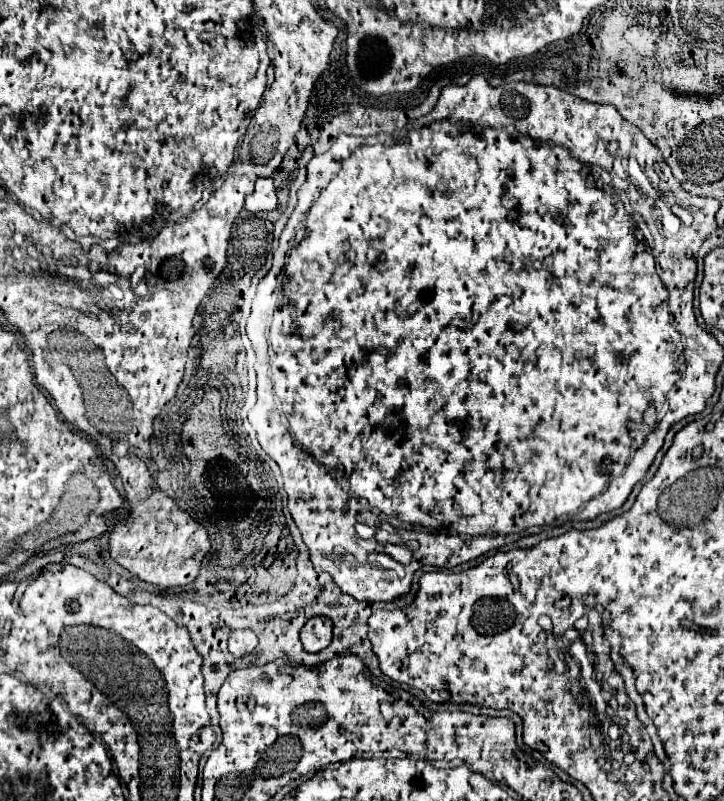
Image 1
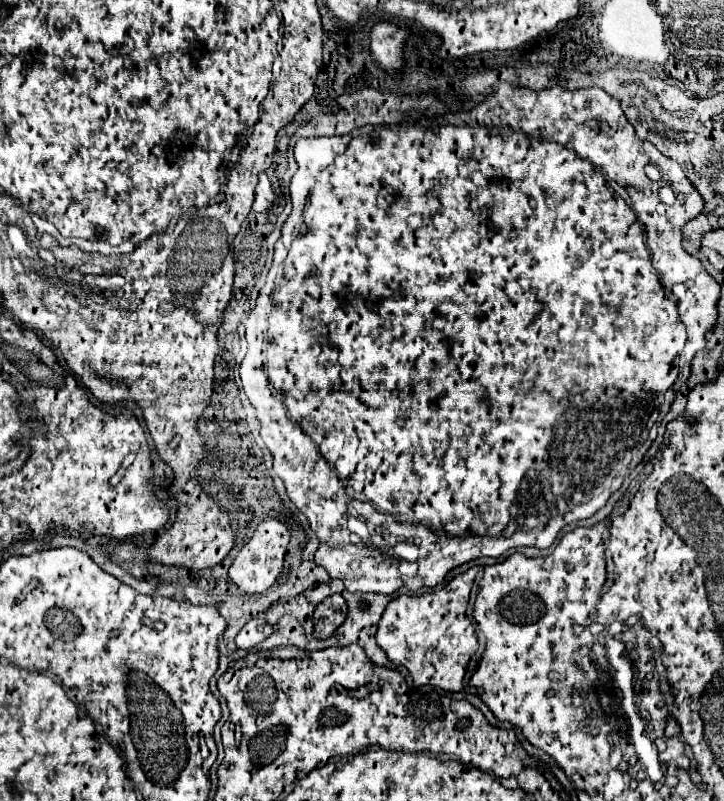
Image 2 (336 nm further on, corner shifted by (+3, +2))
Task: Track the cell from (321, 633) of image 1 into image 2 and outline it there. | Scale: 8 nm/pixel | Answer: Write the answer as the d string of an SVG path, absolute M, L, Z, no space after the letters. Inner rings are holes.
M331 595L323 599L313 611L313 635L317 639L327 639L333 631L345 621L347 617L347 603L341 595Z

